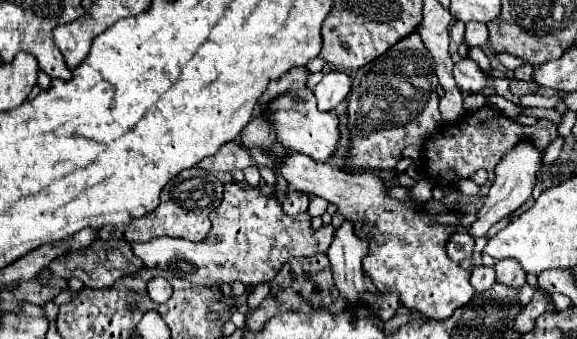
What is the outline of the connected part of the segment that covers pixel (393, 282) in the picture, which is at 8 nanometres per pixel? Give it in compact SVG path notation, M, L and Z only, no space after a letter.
M248 149L252 161L258 167L268 167L274 175L282 175L288 181L288 189L316 195L334 203L338 211L354 223L356 237L366 239L370 245L368 255L362 261L364 275L372 279L378 291L398 291L400 303L426 315L428 319L444 321L454 309L468 303L474 295L470 285L470 273L446 255L446 241L454 235L460 223L456 215L424 215L414 203L400 203L386 195L384 183L374 173L344 173L338 167L318 163L304 153L286 153L274 159L262 149Z

